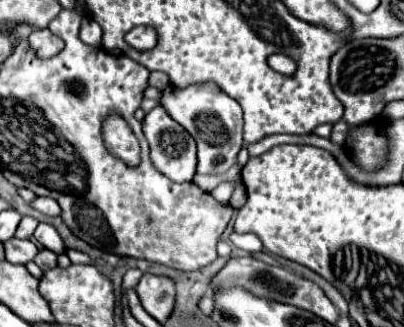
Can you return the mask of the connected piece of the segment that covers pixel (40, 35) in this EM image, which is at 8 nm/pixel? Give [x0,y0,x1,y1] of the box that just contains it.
[28,28,64,58]

